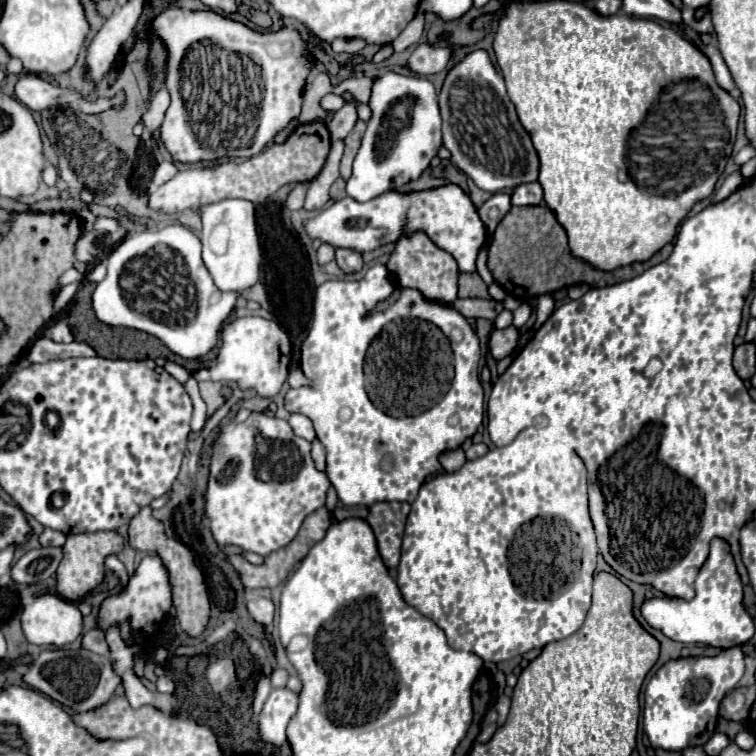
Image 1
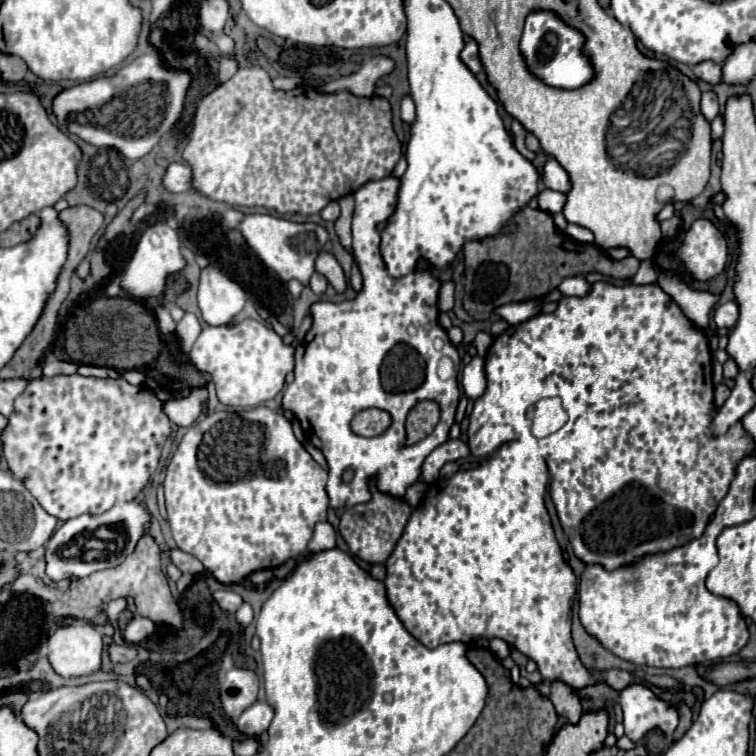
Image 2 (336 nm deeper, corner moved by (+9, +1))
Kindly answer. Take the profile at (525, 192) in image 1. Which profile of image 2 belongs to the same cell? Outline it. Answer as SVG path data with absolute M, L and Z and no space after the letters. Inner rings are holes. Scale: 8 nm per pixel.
M543 190L537 196L537 202L539 202L541 210L545 210L549 214L555 214L555 212L561 212L561 208L565 204L565 194L563 192L555 192L555 190Z

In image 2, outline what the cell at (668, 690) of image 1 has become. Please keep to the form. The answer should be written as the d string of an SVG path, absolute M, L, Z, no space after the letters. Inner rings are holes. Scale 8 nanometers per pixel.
M629 684L619 694L623 708L625 736L639 742L649 730L659 728L665 736L671 736L679 724L679 710L657 698L645 684Z

